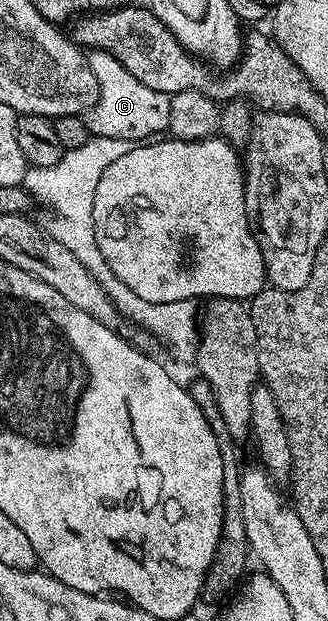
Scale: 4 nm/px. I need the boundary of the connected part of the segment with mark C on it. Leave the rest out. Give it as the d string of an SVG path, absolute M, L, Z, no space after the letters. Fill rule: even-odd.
M104 50L93 51L88 58L92 76L98 85L98 98L88 111L88 125L93 137L112 136L116 140L128 140L131 144L146 140L146 91L144 84L116 60L116 56Z

